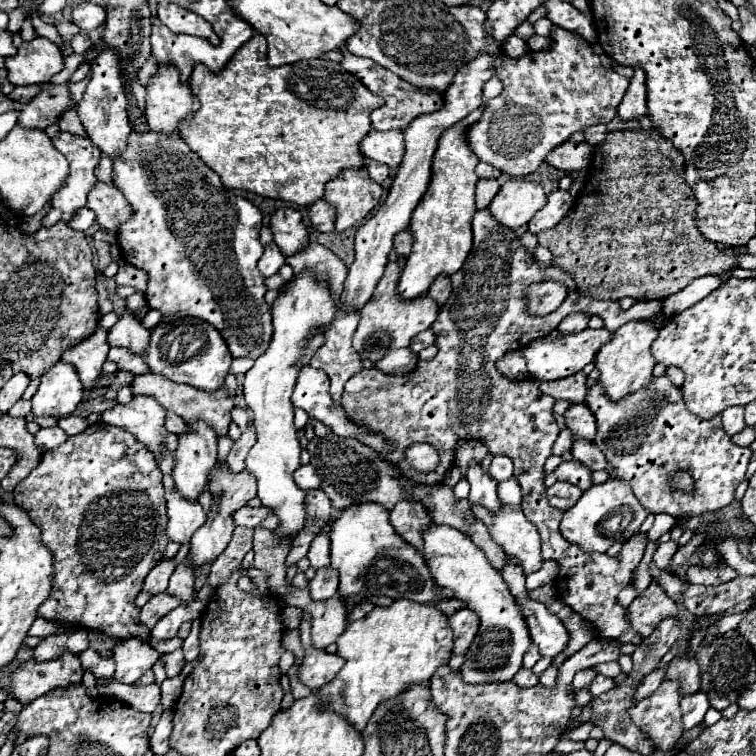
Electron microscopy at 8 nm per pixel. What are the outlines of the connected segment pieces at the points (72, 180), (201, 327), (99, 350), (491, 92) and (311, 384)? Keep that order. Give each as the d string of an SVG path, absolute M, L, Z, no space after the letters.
M60 132L52 138L52 144L70 164L70 172L62 182L62 188L52 196L52 206L62 210L62 222L68 224L70 216L74 216L78 208L86 206L86 196L96 184L94 168L100 160L100 152L88 138L74 136L70 132Z
M174 316L160 322L152 330L150 348L146 348L142 358L152 372L162 374L172 382L190 384L208 392L218 390L224 384L224 378L232 364L232 354L220 332L212 324L192 316Z
M96 326L92 336L82 340L74 348L66 350L64 356L62 356L64 362L70 362L70 364L76 366L78 376L84 384L84 394L92 392L92 384L100 376L102 364L106 362L106 356L108 356L108 350L110 350L110 346L106 342L106 334L108 332L104 328Z
M496 76L490 78L484 84L484 96L480 108L470 112L466 120L460 120L458 124L448 128L438 140L438 148L432 158L432 178L428 190L422 196L420 204L416 206L410 222L410 230L414 234L414 246L398 282L398 294L404 300L414 300L426 294L438 274L452 276L454 272L458 272L458 268L464 264L466 256L472 250L472 216L476 212L474 188L478 182L474 168L480 160L478 156L474 156L474 152L470 152L470 144L466 144L466 128L470 128L470 124L476 124L480 120L482 108L486 108L488 100L496 98L500 92L502 92L502 82L498 82Z
M304 366L300 370L300 376L298 376L298 382L296 382L296 388L294 388L294 394L292 394L292 404L296 408L302 408L308 412L308 416L320 420L322 424L326 424L332 432L336 432L338 436L344 436L344 438L356 438L360 440L362 444L374 448L378 454L390 454L394 448L390 448L390 442L382 436L378 436L376 432L368 432L368 428L362 428L358 424L352 424L352 420L346 416L346 410L340 406L340 404L334 404L334 400L330 400L330 380L326 376L326 372L318 370L318 368L312 368L312 366Z

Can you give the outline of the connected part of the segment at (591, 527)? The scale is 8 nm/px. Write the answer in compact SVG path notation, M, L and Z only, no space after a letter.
M610 478L600 486L588 488L576 502L576 506L564 512L560 532L568 542L578 544L586 552L606 552L612 544L626 542L646 518L648 512L646 508L642 508L634 492L630 492L630 486L624 480Z

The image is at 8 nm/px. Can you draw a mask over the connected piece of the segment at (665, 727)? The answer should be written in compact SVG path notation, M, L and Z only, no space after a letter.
M664 680L652 696L630 708L632 720L642 732L648 734L658 750L672 750L682 734L680 700L684 694L680 688L678 680Z

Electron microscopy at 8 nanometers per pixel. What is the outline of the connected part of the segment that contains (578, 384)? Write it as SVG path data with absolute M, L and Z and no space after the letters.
M578 372L576 376L568 376L556 382L540 382L542 394L548 394L552 398L564 398L568 402L584 402L586 396L586 376L584 372Z

